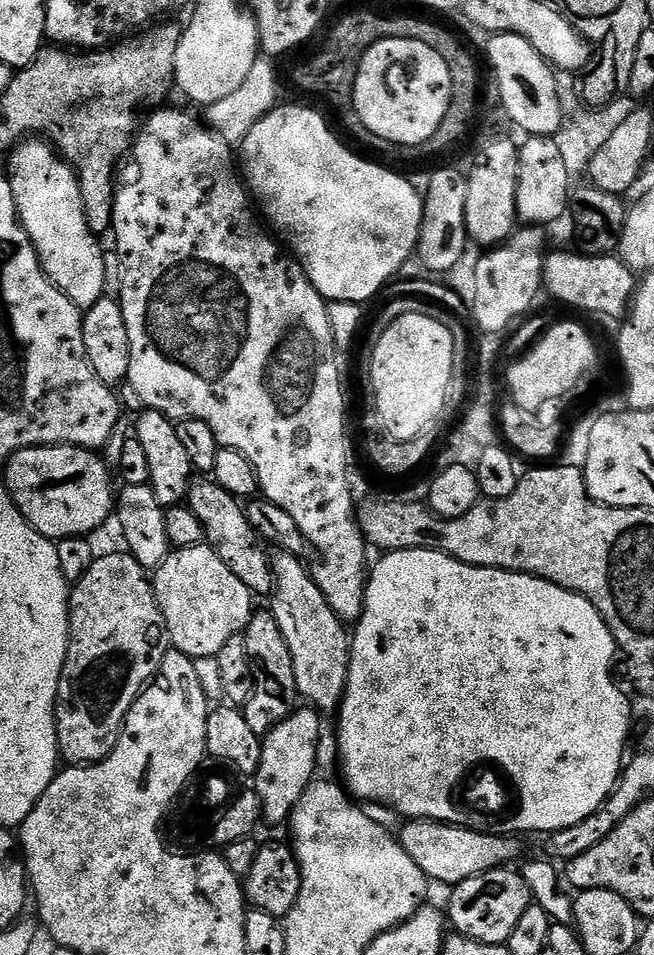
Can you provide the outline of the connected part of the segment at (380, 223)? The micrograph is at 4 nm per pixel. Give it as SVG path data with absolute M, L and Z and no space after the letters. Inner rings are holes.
M296 104L290 105L289 108L277 106L270 115L257 122L254 130L250 130L250 134L246 134L242 151L244 151L244 160L242 156L242 176L250 189L251 195L254 197L255 203L258 205L259 211L262 213L263 219L273 229L276 227L284 235L285 241L283 240L283 243L290 249L291 255L303 266L304 273L310 278L314 290L318 290L318 294L324 297L325 300L337 304L367 305L367 300L374 299L387 286L388 279L392 275L395 277L399 273L400 267L406 261L413 259L420 243L420 231L424 221L424 196L421 189L419 192L406 177L399 176L398 173L391 172L390 169L383 168L380 164L371 164L370 161L363 160L360 156L355 156L328 129L327 122L314 109L299 108Z

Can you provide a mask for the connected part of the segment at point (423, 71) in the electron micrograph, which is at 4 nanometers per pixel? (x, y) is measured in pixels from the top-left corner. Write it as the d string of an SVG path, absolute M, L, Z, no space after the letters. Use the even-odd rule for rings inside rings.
M386 36L366 50L360 59L360 68L356 72L356 81L351 86L351 107L356 108L356 116L361 120L363 131L378 134L386 138L393 146L415 147L425 144L442 126L452 102L452 79L450 66L430 46L405 36Z

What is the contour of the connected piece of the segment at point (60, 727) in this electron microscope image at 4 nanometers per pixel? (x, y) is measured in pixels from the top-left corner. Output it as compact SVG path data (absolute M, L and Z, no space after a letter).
M127 551L97 555L68 598L68 653L56 695L56 746L72 766L96 764L116 749L126 714L155 676L170 641L149 573Z

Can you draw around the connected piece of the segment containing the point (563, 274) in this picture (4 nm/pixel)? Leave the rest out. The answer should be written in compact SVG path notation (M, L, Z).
M552 252L547 253L544 261L544 283L543 287L556 300L561 300L564 304L569 304L572 308L581 308L584 312L597 312L600 316L620 316L623 317L629 311L632 298L636 294L638 287L638 276L633 269L629 268L619 255L605 254L593 256L591 254L579 254L575 256L572 252Z

